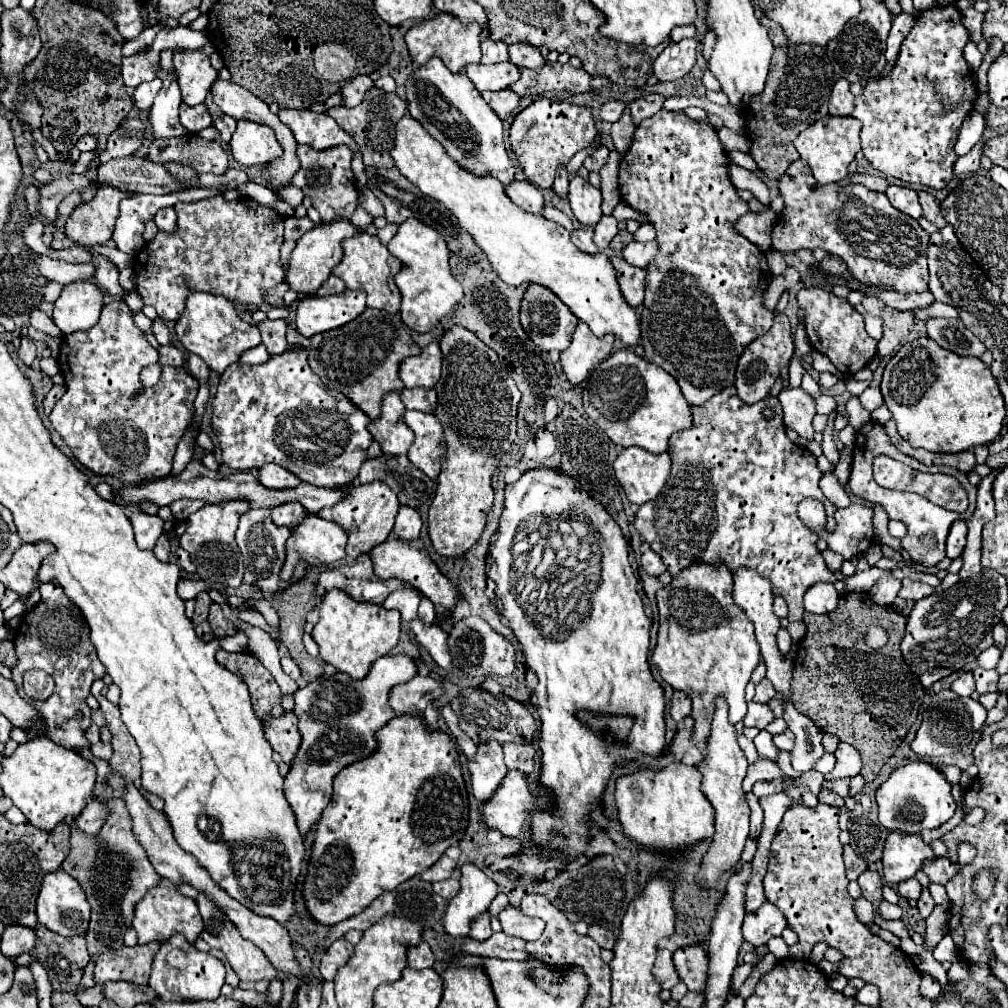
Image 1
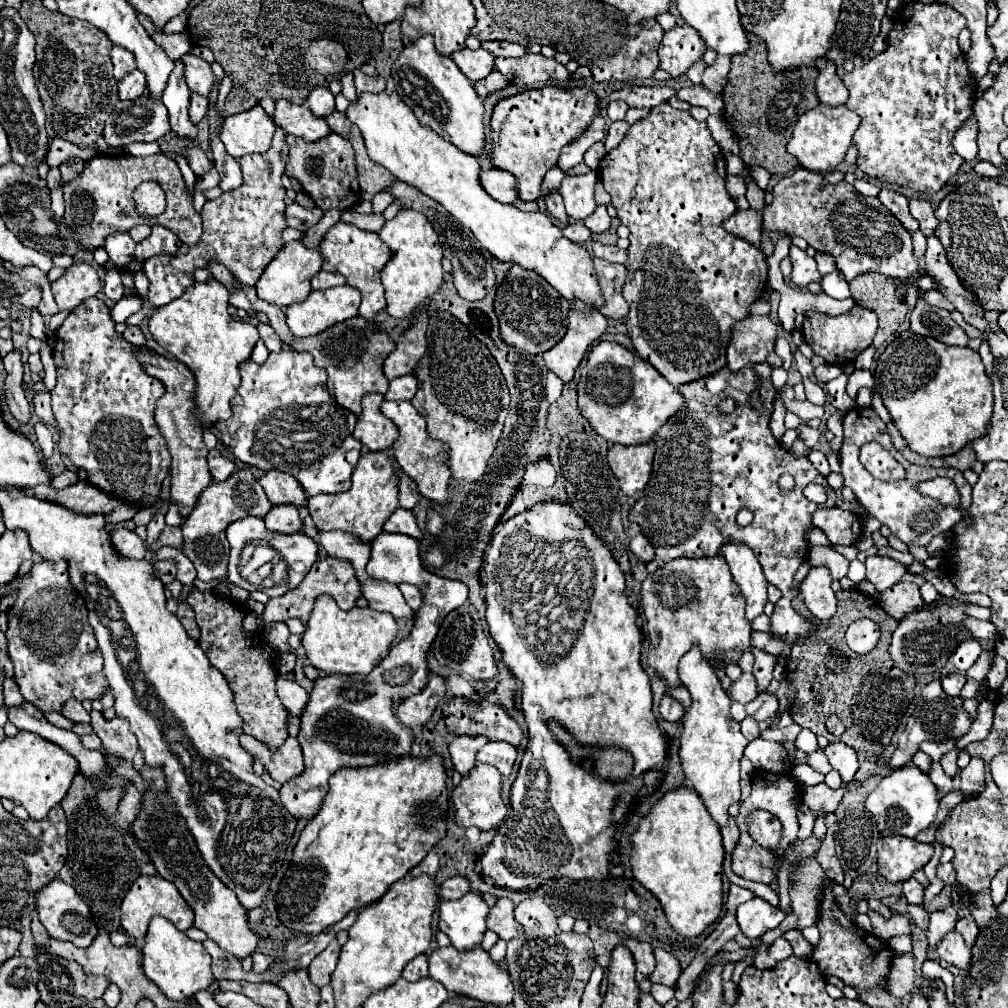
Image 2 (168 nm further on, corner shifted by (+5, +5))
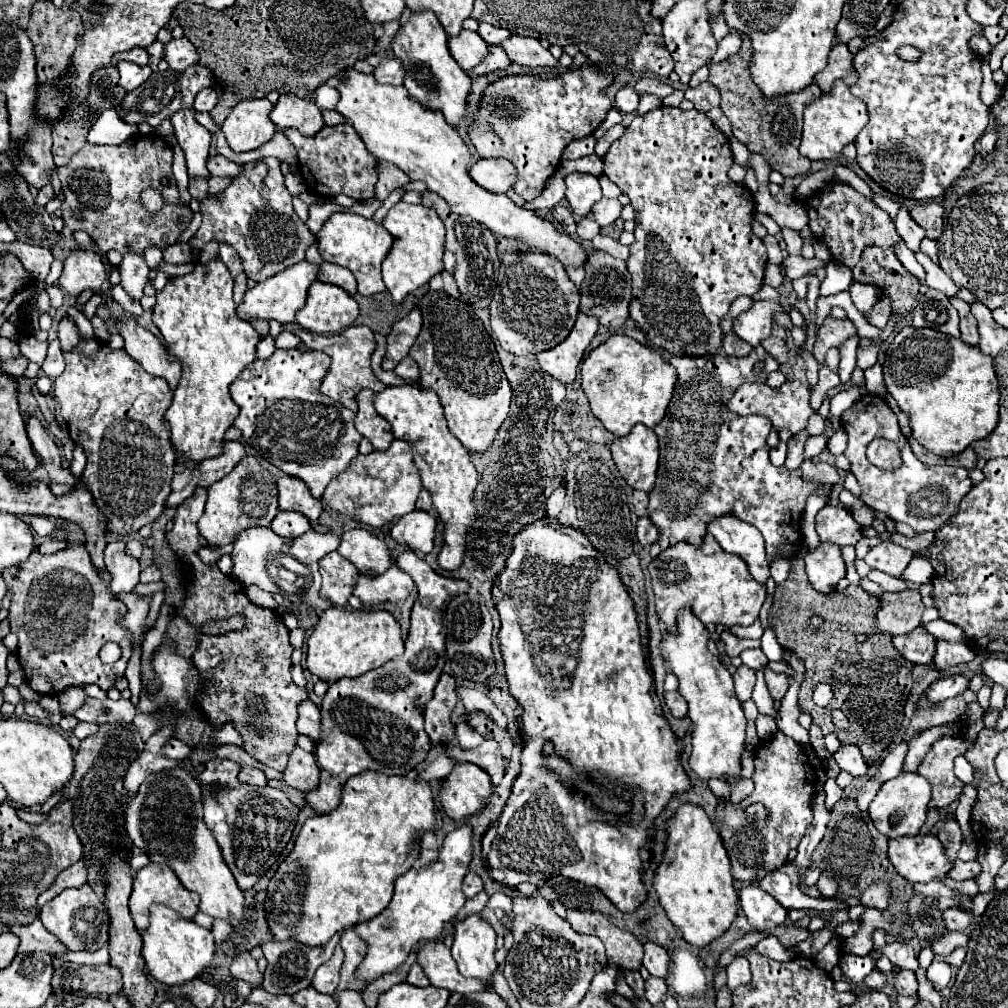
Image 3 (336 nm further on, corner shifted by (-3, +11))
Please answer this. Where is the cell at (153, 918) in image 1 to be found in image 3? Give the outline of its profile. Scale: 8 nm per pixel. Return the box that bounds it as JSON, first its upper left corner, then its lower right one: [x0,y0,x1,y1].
[130,862,200,932]

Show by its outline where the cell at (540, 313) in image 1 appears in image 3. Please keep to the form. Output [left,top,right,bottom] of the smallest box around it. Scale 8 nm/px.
[490,252,580,356]

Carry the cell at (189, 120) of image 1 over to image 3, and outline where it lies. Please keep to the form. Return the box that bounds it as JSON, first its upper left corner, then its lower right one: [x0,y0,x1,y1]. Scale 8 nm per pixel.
[194,88,216,112]

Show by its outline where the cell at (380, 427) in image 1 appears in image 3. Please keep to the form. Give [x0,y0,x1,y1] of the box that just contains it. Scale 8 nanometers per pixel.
[356,388,394,450]

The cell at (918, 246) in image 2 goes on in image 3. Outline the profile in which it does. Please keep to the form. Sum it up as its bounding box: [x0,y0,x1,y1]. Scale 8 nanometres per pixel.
[916,252,958,298]

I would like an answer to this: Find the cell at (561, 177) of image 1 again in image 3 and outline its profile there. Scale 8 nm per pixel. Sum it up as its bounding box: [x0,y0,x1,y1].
[552,206,576,236]

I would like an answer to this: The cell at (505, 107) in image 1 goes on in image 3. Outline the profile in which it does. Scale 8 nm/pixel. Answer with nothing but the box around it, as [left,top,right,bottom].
[474,44,510,74]

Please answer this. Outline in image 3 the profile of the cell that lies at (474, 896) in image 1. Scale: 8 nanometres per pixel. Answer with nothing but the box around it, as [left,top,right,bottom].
[452,914,498,988]

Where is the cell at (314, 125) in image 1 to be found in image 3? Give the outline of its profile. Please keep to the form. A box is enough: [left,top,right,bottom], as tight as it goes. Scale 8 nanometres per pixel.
[270,94,324,136]

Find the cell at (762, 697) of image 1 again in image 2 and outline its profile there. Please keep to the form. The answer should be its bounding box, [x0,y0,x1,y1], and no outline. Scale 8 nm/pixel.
[730,672,758,704]

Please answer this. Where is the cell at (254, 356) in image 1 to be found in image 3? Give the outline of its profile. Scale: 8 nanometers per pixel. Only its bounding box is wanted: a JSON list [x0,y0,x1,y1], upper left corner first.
[256,336,276,360]

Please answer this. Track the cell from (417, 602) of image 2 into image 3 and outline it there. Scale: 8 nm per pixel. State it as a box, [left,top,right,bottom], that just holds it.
[354,564,416,608]

